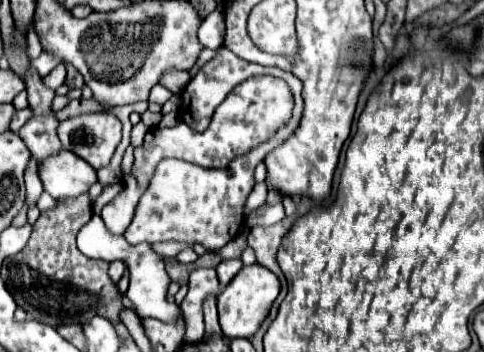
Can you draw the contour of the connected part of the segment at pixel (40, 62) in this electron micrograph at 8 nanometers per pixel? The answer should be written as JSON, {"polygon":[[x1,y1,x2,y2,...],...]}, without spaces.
{"polygon":[[39,56,37,60,31,60,31,68,39,72,39,76,47,76,59,62,55,62,55,58,51,56]]}

